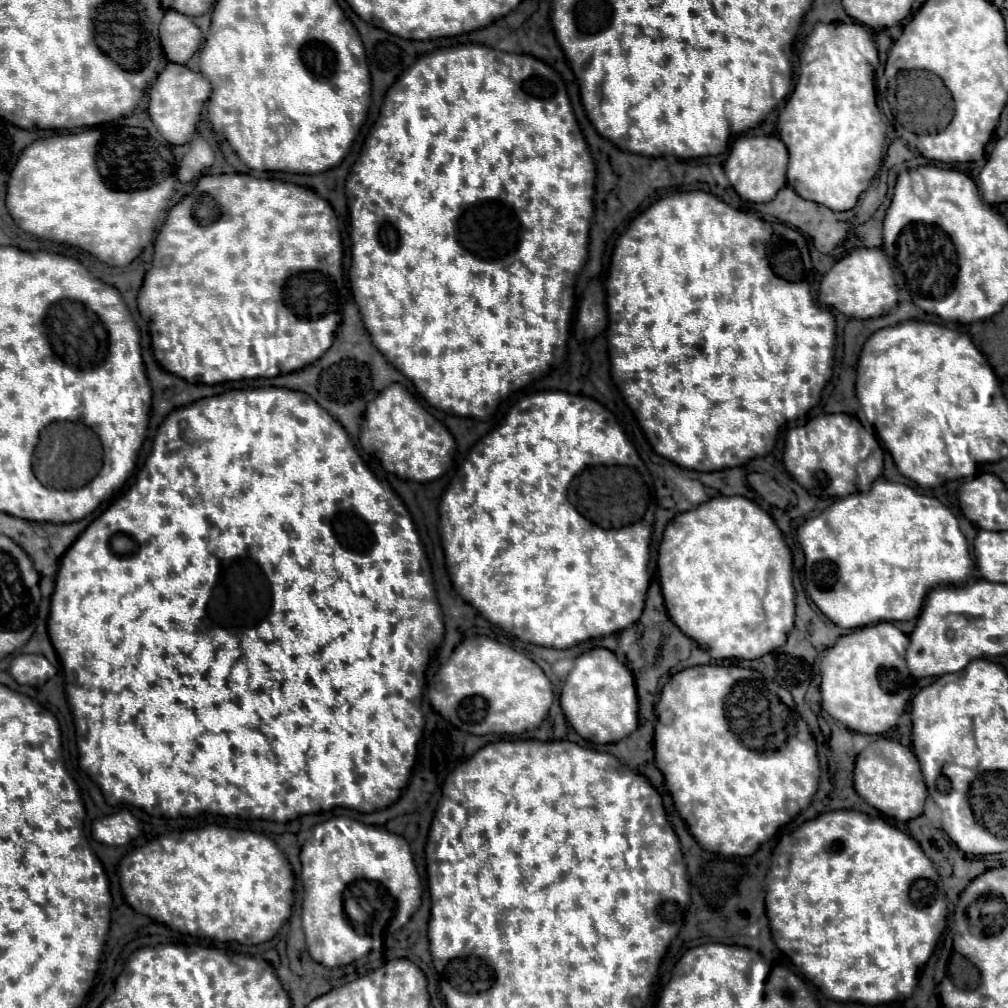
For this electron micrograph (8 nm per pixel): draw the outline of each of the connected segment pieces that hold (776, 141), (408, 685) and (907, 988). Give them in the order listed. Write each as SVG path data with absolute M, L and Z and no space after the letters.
M744 136L738 138L724 162L726 176L740 198L750 202L770 202L786 186L786 164L788 152L780 138L776 136Z
M244 388L230 390L212 397L202 398L190 406L176 408L168 414L168 418L158 428L154 438L152 454L146 460L144 468L138 472L136 484L123 494L106 510L102 512L78 540L70 546L62 556L62 564L56 576L56 588L52 594L52 606L48 616L48 634L56 648L58 658L64 668L66 680L66 698L72 708L78 742L78 766L102 788L102 794L110 806L123 804L131 812L129 806L139 808L154 817L168 819L194 818L198 814L222 814L236 816L241 819L262 819L272 822L290 822L304 814L316 814L322 810L332 810L336 806L352 808L358 812L374 812L388 808L394 804L402 790L408 784L414 760L416 760L416 744L421 739L424 727L424 716L420 710L420 700L425 688L425 671L430 660L437 654L438 647L444 636L442 612L436 602L436 592L432 588L432 574L428 560L424 556L420 538L412 524L412 518L398 498L398 494L390 488L388 482L380 482L368 466L356 454L352 442L348 440L346 430L338 420L334 420L324 408L320 408L308 394L288 388Z
M836 810L820 814L818 818L802 824L789 834L783 835L778 841L772 854L772 863L765 879L765 911L770 930L772 930L772 940L776 946L788 954L792 964L800 970L804 978L808 978L814 986L820 988L820 992L826 998L832 1000L842 1000L842 1002L862 1002L862 1004L886 1004L894 1002L902 996L912 996L912 990L919 980L919 974L924 970L936 940L946 928L946 894L940 884L940 876L936 868L932 866L930 858L922 852L918 842L904 832L900 832L896 826L888 824L882 818L870 818L868 814L856 810Z

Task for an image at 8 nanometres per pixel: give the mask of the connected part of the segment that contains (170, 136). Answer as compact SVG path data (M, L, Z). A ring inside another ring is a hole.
M170 62L160 72L156 82L152 84L148 96L150 96L148 114L150 114L150 120L154 122L156 130L162 134L162 138L168 144L180 146L180 144L190 142L196 134L196 124L200 120L202 106L210 96L210 82L200 72L192 72L188 66Z

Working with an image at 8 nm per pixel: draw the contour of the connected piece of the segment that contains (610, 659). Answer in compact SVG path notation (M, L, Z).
M594 648L576 658L574 668L564 682L560 704L568 724L584 740L594 744L620 742L638 726L638 700L632 672L606 648Z

